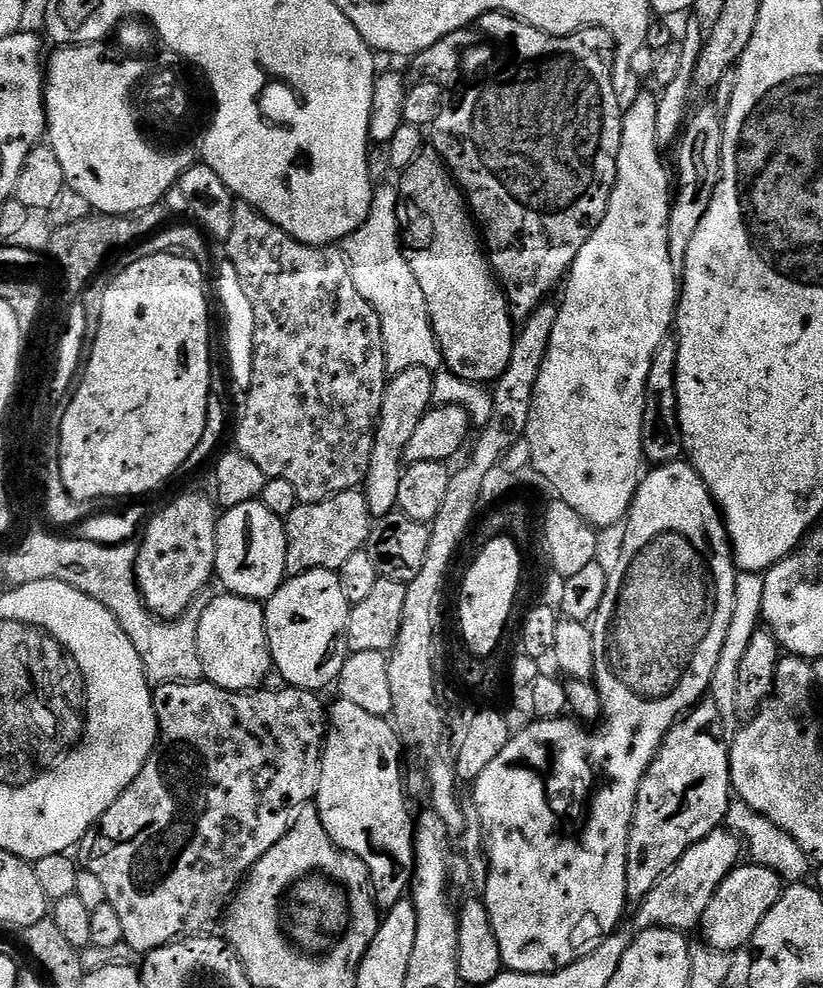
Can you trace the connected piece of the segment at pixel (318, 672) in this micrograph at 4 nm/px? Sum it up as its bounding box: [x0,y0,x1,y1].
[264,568,350,694]

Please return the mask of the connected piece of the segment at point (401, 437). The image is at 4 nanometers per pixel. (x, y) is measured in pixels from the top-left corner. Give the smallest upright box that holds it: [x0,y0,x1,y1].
[364,368,433,517]

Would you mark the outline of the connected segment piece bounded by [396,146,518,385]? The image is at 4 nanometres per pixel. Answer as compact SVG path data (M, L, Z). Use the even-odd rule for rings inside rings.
M428 146L424 151L418 154L418 158L414 158L414 162L410 162L410 166L403 169L404 176L398 183L398 191L400 194L400 205L396 207L396 215L400 217L400 231L402 233L402 247L408 257L408 261L412 263L414 270L414 278L418 278L418 286L422 286L422 294L426 298L426 306L428 307L428 317L432 319L432 329L436 331L436 339L440 341L440 350L444 353L444 364L454 375L460 380L469 380L472 384L488 384L499 380L500 376L506 374L506 370L510 366L510 360L514 354L516 346L517 329L512 329L512 320L514 321L514 313L508 307L508 297L504 295L503 288L500 287L490 263L490 257L486 251L485 245L482 243L481 233L478 231L477 221L474 219L465 199L464 193L460 191L459 184L452 176L452 172L444 164L444 160L436 152L435 148Z

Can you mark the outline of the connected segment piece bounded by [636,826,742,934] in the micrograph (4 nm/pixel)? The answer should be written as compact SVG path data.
M721 826L705 840L690 846L686 854L658 882L658 886L641 901L636 914L637 929L669 928L675 932L691 933L691 928L701 927L710 902L716 897L718 886L722 886L729 874L741 863L742 841L735 832Z

